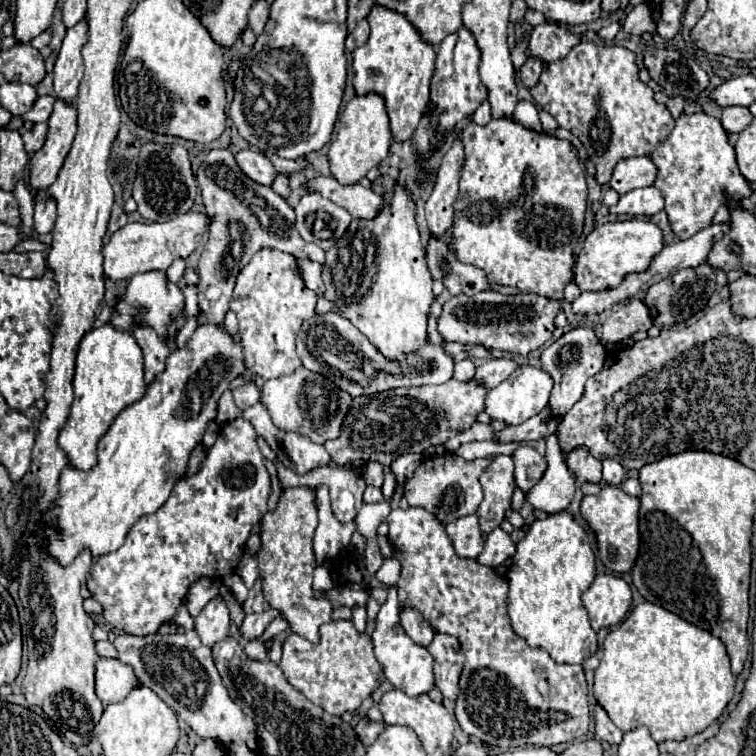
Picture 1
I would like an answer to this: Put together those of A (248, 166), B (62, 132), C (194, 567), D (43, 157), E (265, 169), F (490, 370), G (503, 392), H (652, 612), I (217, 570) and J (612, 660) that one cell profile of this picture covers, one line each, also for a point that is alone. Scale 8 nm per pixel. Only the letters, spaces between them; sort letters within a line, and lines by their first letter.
A E
B D
C I
F
G
H J

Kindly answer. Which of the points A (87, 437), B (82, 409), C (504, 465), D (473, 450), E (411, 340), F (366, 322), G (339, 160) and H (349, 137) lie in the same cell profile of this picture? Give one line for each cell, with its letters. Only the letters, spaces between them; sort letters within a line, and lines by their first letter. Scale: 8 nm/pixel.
A B
C
D
E F
G H

